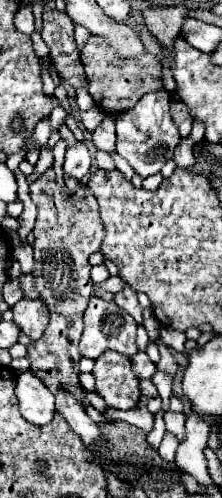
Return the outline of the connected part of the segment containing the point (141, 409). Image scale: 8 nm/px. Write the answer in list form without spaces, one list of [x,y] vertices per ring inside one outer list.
[[[139,404],[127,412],[121,412],[121,410],[115,410],[115,408],[109,408],[107,412],[107,418],[115,418],[115,420],[125,420],[133,426],[139,426],[141,430],[145,432],[151,432],[153,430],[153,414],[145,408],[145,404]]]

